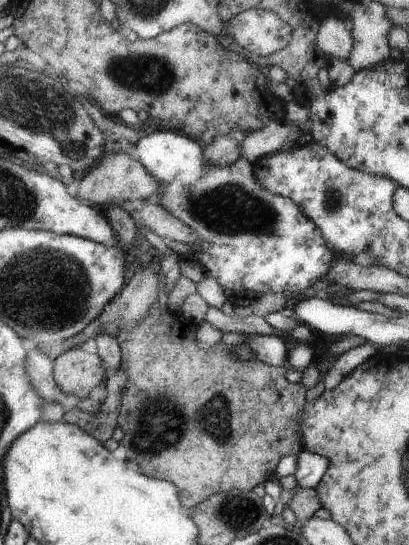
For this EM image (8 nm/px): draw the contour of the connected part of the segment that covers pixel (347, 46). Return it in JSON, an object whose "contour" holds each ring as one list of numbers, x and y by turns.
{"contour":[[325,17,318,26,316,43,321,50,321,58,335,57,346,61,353,52,352,33,348,32,341,18]]}

